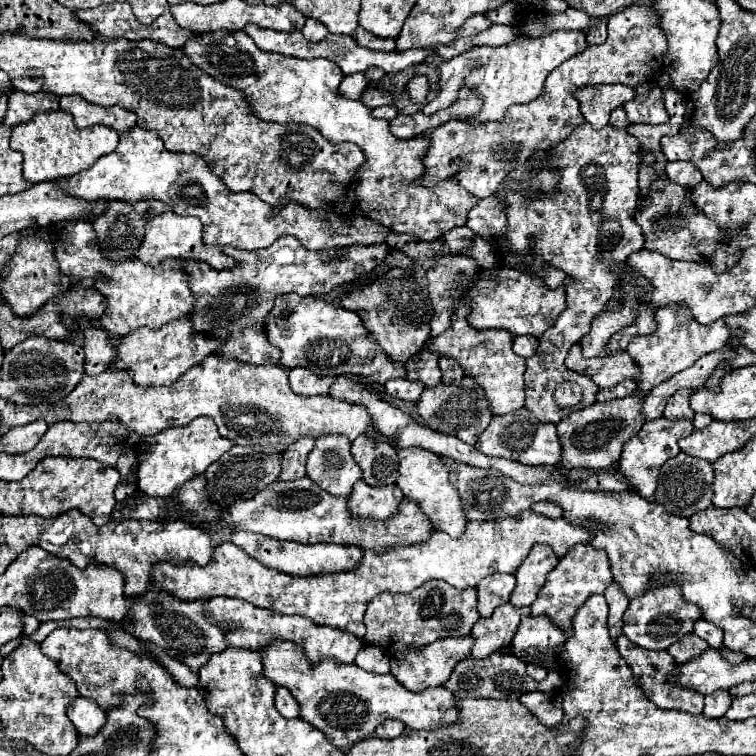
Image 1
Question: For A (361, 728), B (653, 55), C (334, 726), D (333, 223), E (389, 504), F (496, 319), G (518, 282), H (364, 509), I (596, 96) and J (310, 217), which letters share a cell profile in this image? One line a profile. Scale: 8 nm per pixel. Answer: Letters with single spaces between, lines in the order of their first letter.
A C
B
D J
E H
F G
I

